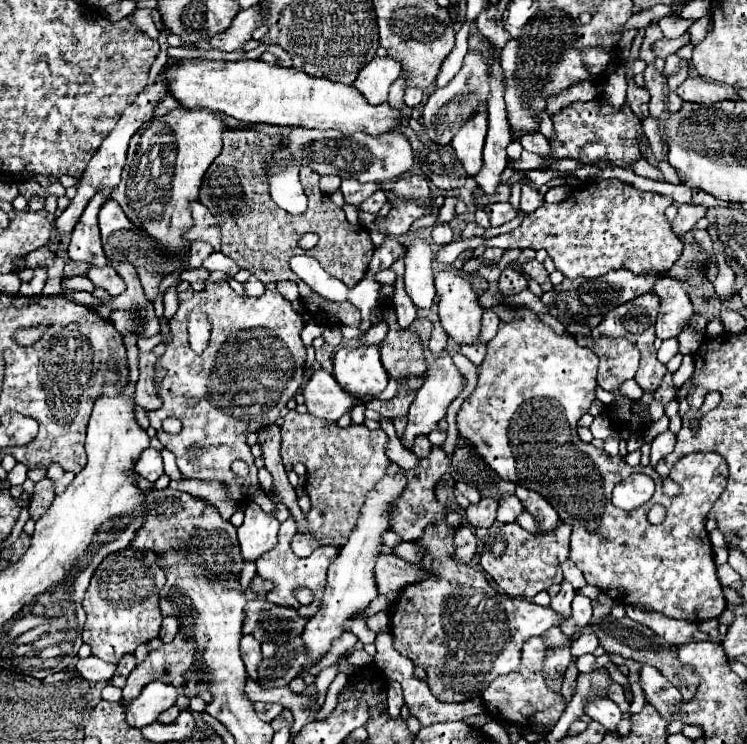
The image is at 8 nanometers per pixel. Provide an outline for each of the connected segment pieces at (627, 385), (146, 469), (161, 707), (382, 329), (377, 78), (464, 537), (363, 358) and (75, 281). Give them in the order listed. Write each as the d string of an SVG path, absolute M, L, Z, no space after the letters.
M634 379L625 381L619 389L619 393L630 400L639 400L644 392Z
M145 448L143 454L139 456L139 460L135 462L135 472L143 478L147 478L149 482L155 482L161 474L163 474L163 458L159 454L159 450L155 448Z
M159 680L149 682L147 686L143 686L137 698L123 704L127 722L135 728L143 728L155 722L159 714L165 712L169 706L173 706L175 698L177 698L177 690L171 684L165 684Z
M379 322L379 326L373 326L363 338L361 338L361 344L381 344L383 338L387 336L387 324L385 322Z
M375 56L357 76L353 86L367 98L371 104L385 102L389 96L391 84L399 78L401 74L401 62L391 56Z
M461 526L455 532L455 558L469 564L477 554L477 536L469 526Z
M379 346L339 348L333 356L333 376L357 398L379 394L389 382L389 376L381 364Z
M75 276L72 278L63 278L61 281L62 289L72 289L75 291L86 291L92 293L94 285L87 276Z

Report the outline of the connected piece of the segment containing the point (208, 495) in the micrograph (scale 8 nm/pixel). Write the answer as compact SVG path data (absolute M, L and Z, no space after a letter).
M171 480L169 487L175 490L185 490L185 492L191 492L193 496L197 496L197 498L209 500L219 510L219 514L225 516L227 520L231 518L231 514L235 510L243 508L243 504L231 502L227 498L227 488L223 484L219 484L219 482L211 482L211 480L207 480L207 482L199 482L199 480L183 480L183 482L181 480Z

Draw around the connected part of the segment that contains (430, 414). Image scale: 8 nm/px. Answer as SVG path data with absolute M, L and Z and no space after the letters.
M443 350L435 360L433 364L427 368L427 376L425 376L425 382L423 386L419 388L413 404L411 404L411 410L409 410L409 422L407 422L407 428L405 428L405 436L403 436L403 444L405 448L411 448L413 444L413 438L419 436L419 434L429 434L437 422L445 416L447 412L447 406L465 390L467 386L467 380L465 376L461 374L461 370L453 364L453 358L449 354L449 350Z

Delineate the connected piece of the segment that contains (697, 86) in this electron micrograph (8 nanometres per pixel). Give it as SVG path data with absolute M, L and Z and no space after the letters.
M687 78L679 88L677 94L685 102L701 102L701 104L715 104L729 100L729 88L715 84L715 82L705 82L703 78Z

